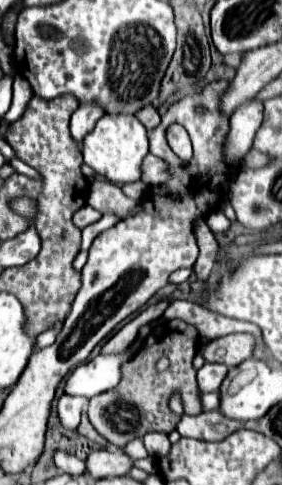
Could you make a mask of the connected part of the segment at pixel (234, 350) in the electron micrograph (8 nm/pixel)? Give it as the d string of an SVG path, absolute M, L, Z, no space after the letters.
M231 333L213 339L201 347L201 355L209 363L223 363L227 367L237 367L253 355L255 339L247 333Z

